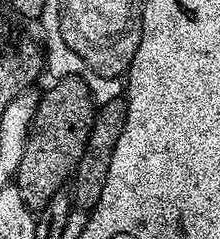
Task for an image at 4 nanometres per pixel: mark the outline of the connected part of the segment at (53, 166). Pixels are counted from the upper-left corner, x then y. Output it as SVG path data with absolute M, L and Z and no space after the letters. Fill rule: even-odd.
M69 76L56 79L51 85L52 88L39 97L35 123L31 126L31 136L17 173L18 190L32 210L42 210L57 193L64 191L77 162L81 162L81 154L85 154L97 111L86 79Z

